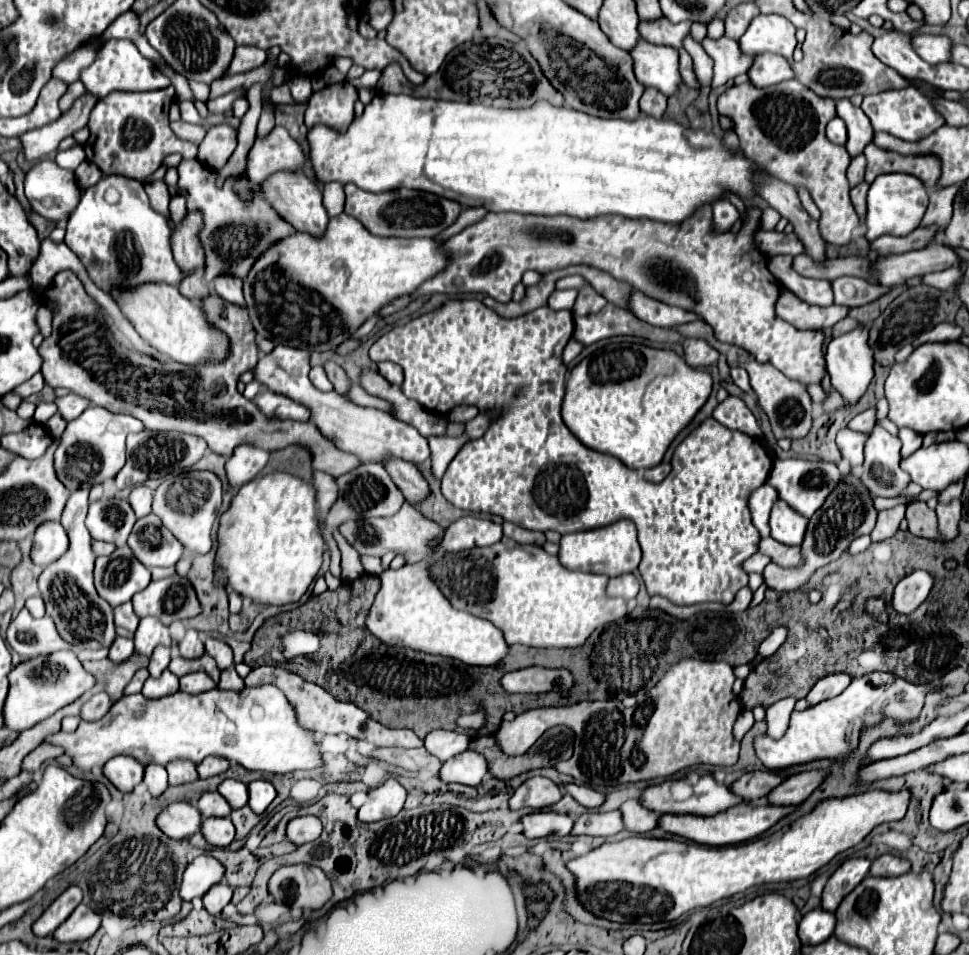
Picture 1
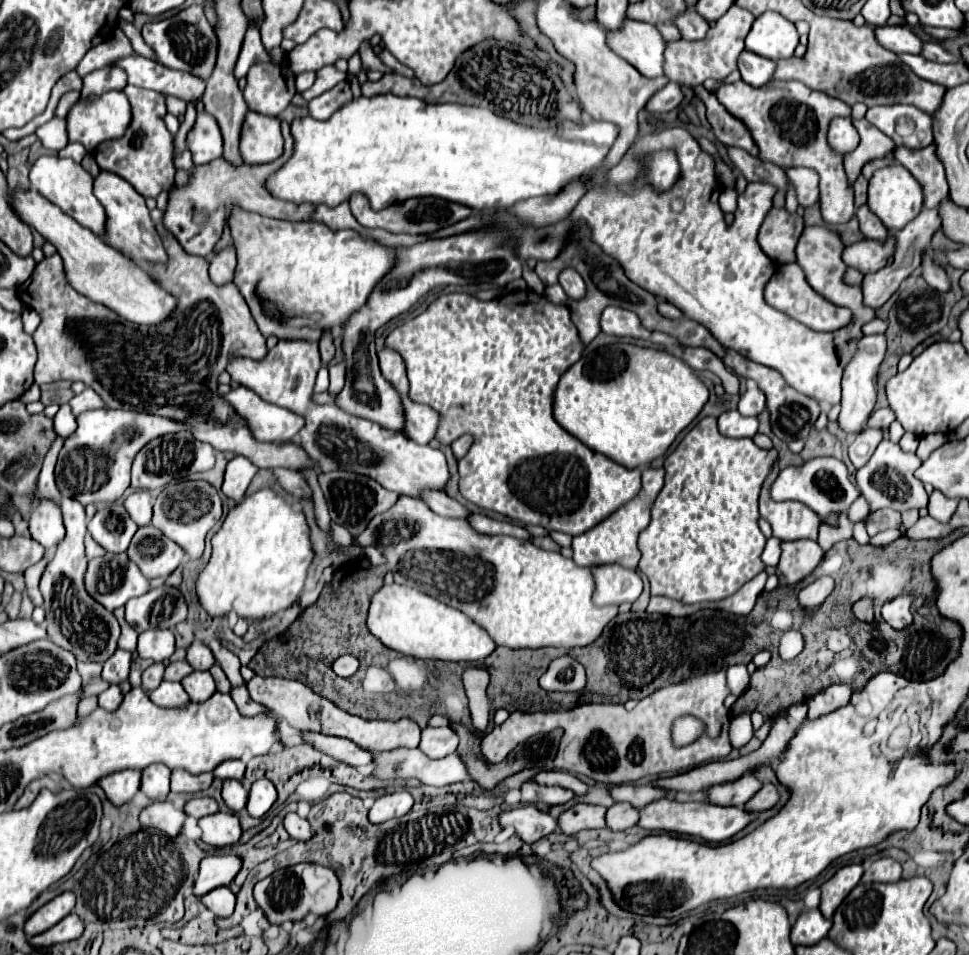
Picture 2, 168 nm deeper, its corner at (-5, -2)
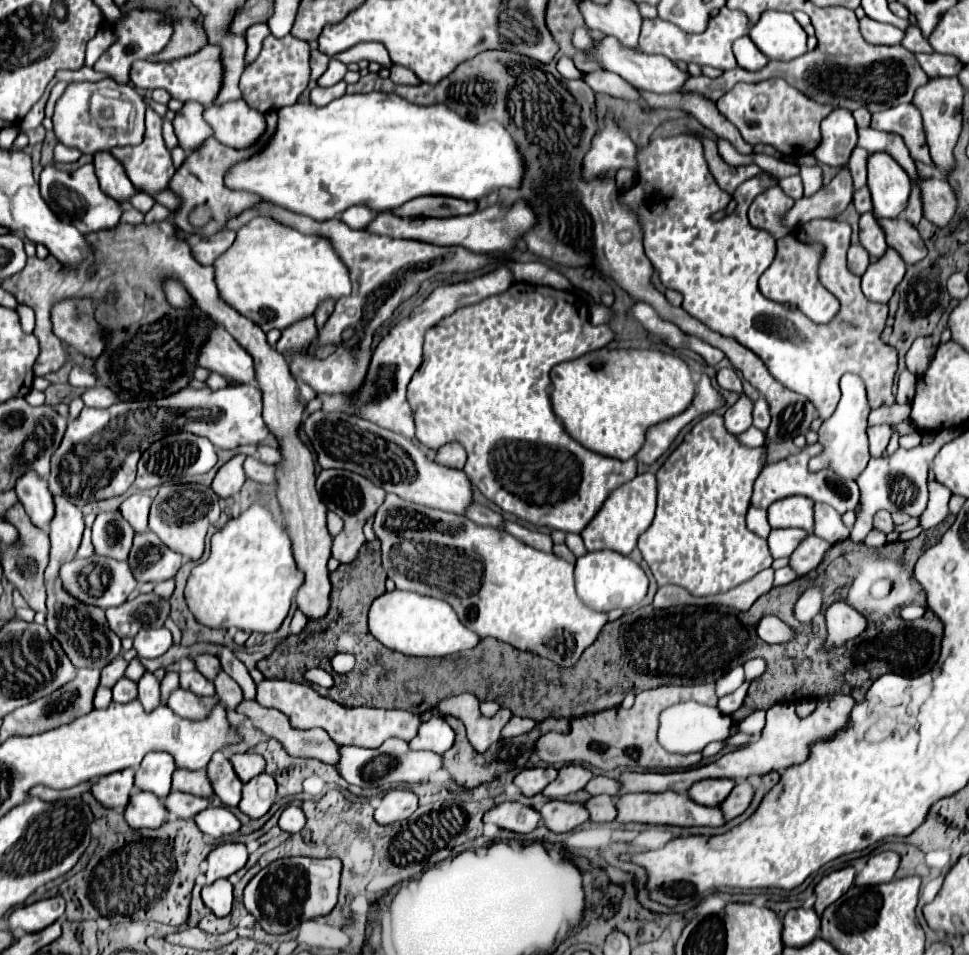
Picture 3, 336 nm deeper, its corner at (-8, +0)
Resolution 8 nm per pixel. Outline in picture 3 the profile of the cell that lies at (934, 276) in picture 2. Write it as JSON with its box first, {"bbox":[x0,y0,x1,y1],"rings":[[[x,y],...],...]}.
{"bbox":[878,216,926,264],"rings":[[[902,216],[898,218],[878,218],[878,224],[884,230],[886,244],[894,248],[906,264],[914,264],[926,256],[926,246],[918,234],[918,230]]]}

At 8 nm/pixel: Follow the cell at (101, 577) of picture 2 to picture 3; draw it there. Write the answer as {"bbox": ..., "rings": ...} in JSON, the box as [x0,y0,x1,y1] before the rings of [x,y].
{"bbox":[58,556,136,610],"rings":[[[92,556],[86,560],[70,560],[60,566],[58,576],[62,580],[62,588],[72,598],[76,598],[82,604],[98,606],[102,610],[124,604],[128,600],[130,592],[136,588],[136,580],[130,572],[130,566],[126,562],[118,562],[118,560],[104,558],[104,556]]]}

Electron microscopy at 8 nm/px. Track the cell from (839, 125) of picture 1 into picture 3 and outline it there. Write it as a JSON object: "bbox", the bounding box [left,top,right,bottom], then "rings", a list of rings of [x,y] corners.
{"bbox":[814,108,858,166],"rings":[[[834,108],[822,120],[822,142],[814,156],[828,166],[846,166],[846,160],[850,158],[856,140],[858,134],[852,112],[846,108]]]}

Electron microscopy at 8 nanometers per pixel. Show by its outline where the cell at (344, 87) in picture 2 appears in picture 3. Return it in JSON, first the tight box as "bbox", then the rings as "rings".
{"bbox":[310,82,346,106],"rings":[[[338,82],[336,86],[330,86],[330,88],[322,88],[322,86],[316,86],[310,94],[310,100],[316,104],[316,106],[326,106],[330,104],[332,100],[344,96],[346,92],[346,84],[344,82]]]}

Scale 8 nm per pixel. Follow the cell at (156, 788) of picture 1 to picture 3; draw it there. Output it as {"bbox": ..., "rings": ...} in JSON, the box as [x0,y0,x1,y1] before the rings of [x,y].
{"bbox":[134,752,176,800],"rings":[[[150,752],[144,756],[140,768],[134,776],[134,788],[148,790],[156,794],[160,800],[170,792],[170,778],[176,770],[174,758],[166,752]]]}

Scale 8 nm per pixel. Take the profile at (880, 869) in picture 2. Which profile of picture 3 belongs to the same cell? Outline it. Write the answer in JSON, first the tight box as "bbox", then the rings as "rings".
{"bbox":[856,852,900,886],"rings":[[[880,852],[868,858],[866,866],[856,874],[856,886],[876,886],[890,882],[898,870],[900,856],[896,852]]]}

